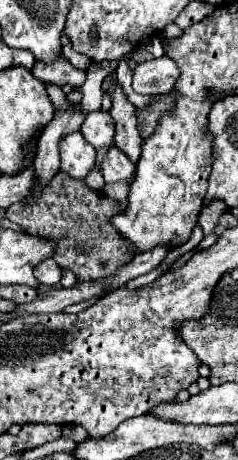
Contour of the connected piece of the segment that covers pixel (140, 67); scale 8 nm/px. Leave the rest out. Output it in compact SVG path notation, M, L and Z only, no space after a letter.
M167 56L155 58L151 62L137 64L133 68L133 90L137 94L167 94L173 90L179 78L179 68Z

